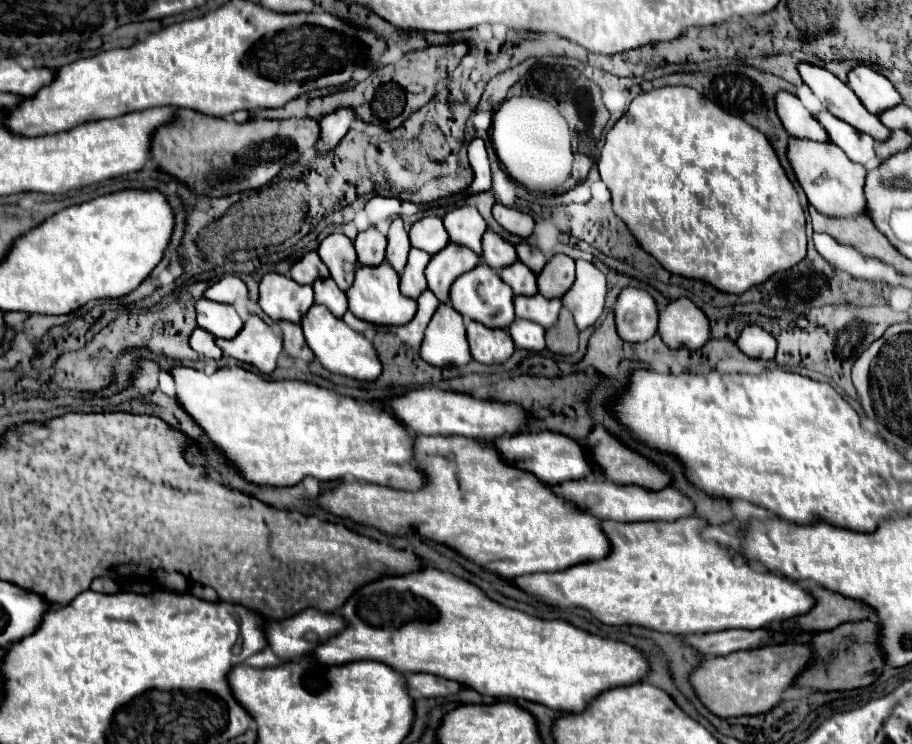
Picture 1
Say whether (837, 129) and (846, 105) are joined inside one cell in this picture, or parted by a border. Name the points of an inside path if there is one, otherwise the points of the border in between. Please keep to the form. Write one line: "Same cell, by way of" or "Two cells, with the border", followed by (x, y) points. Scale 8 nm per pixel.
Two cells, with the border (822, 109), (828, 110), (838, 119), (843, 119), (858, 131), (871, 135), (874, 139)

